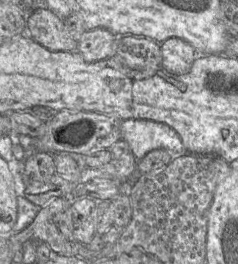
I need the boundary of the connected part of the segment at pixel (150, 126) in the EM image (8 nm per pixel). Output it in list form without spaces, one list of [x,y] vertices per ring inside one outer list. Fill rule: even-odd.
[[[122,120],[121,139],[128,143],[137,161],[155,149],[165,149],[173,157],[179,157],[188,152],[173,128],[153,120]]]

